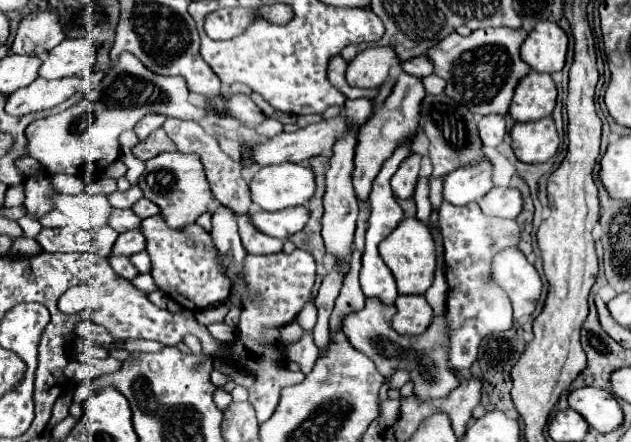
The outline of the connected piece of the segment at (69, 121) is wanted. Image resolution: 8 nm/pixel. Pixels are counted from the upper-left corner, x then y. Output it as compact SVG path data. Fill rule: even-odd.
M124 51L118 55L118 61L110 67L106 77L102 79L102 87L92 89L86 97L82 97L70 109L32 121L26 129L28 139L28 155L38 159L50 173L70 173L80 175L78 169L88 163L96 163L98 167L108 167L120 155L118 137L122 131L134 129L134 125L148 113L172 111L164 117L176 119L192 119L200 121L206 113L188 101L188 87L184 77L160 77L148 71L136 55Z

